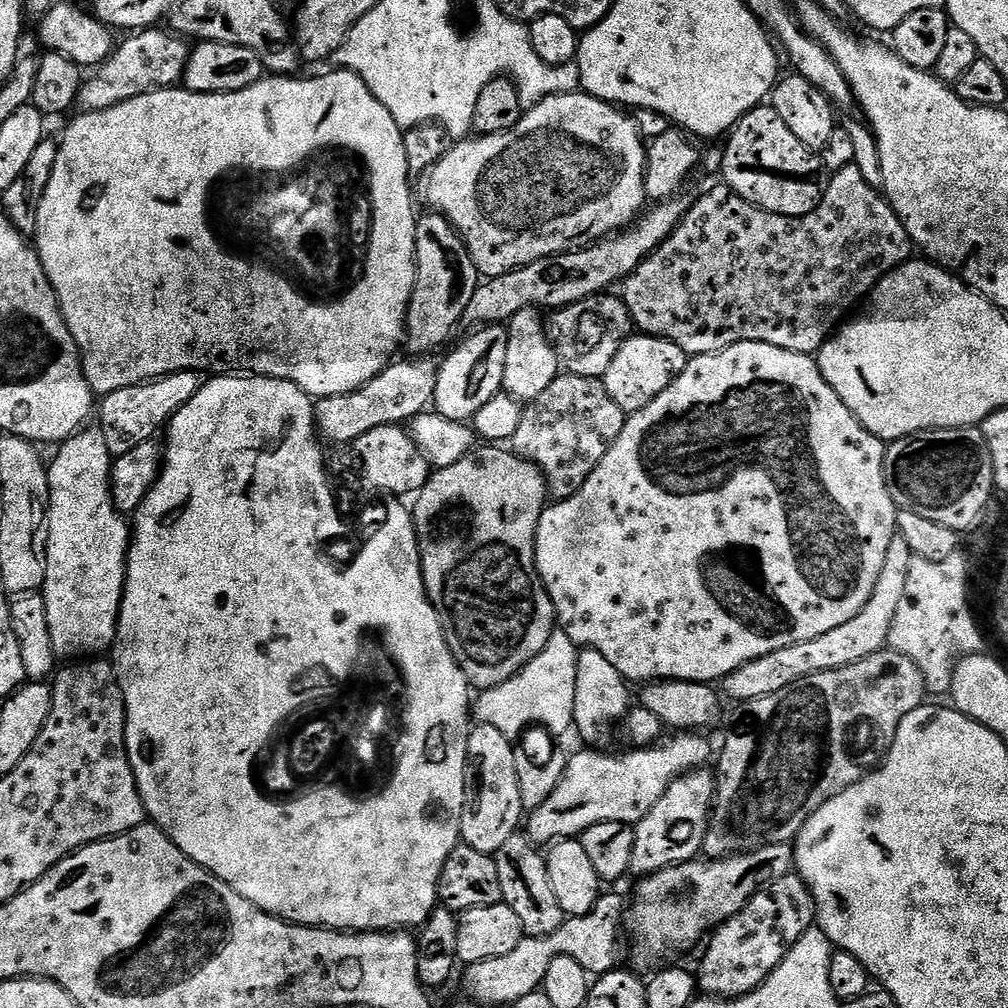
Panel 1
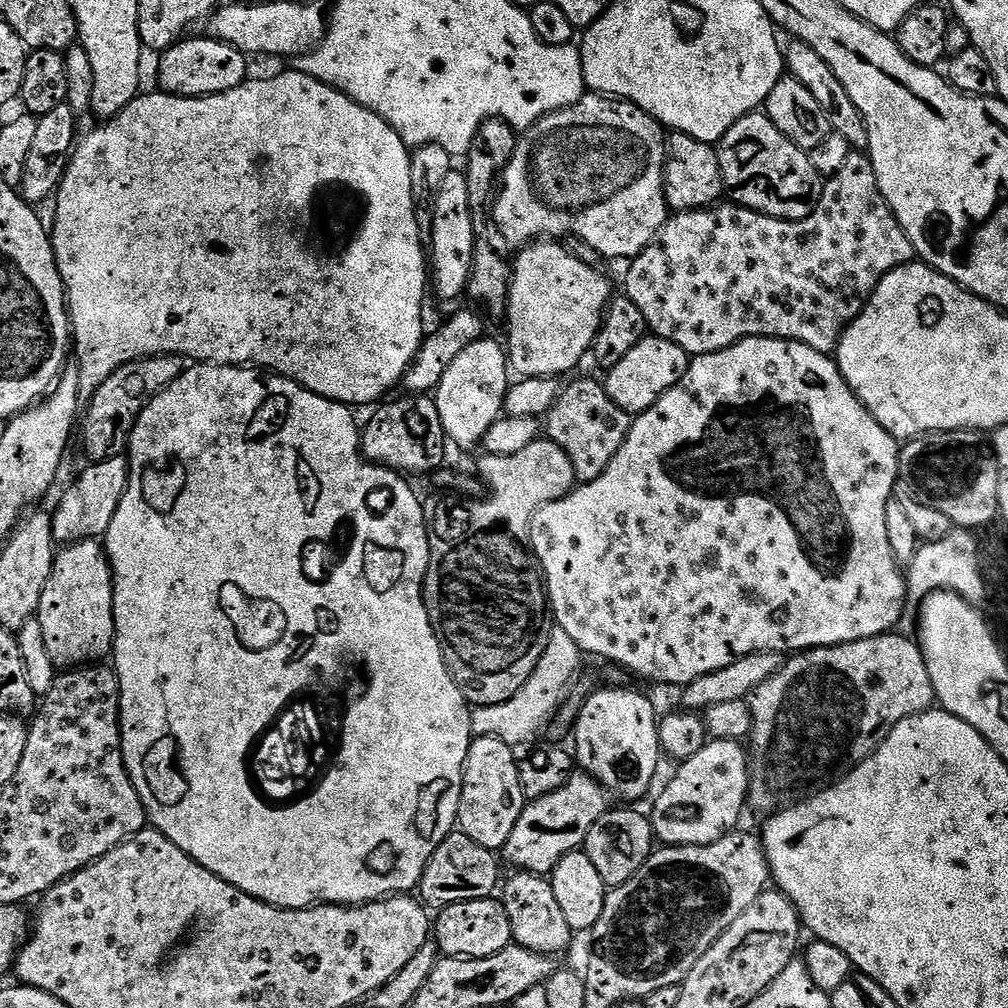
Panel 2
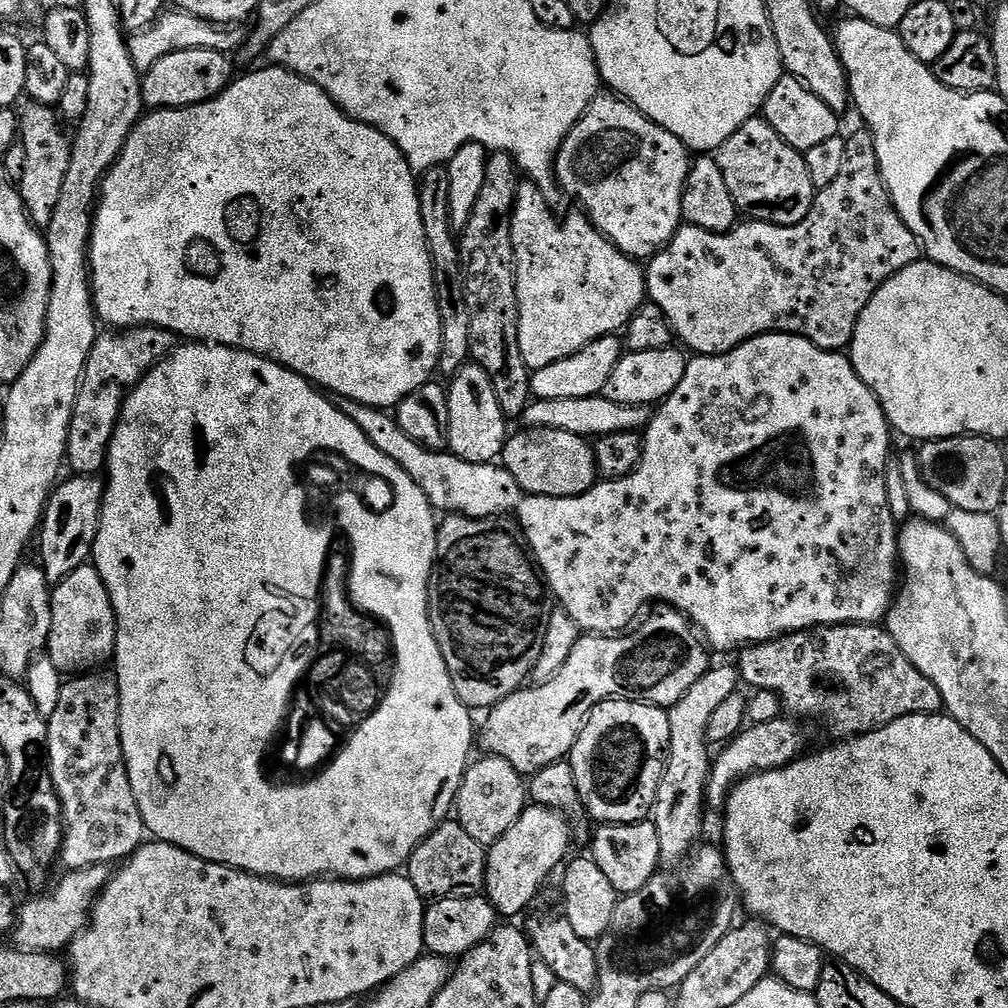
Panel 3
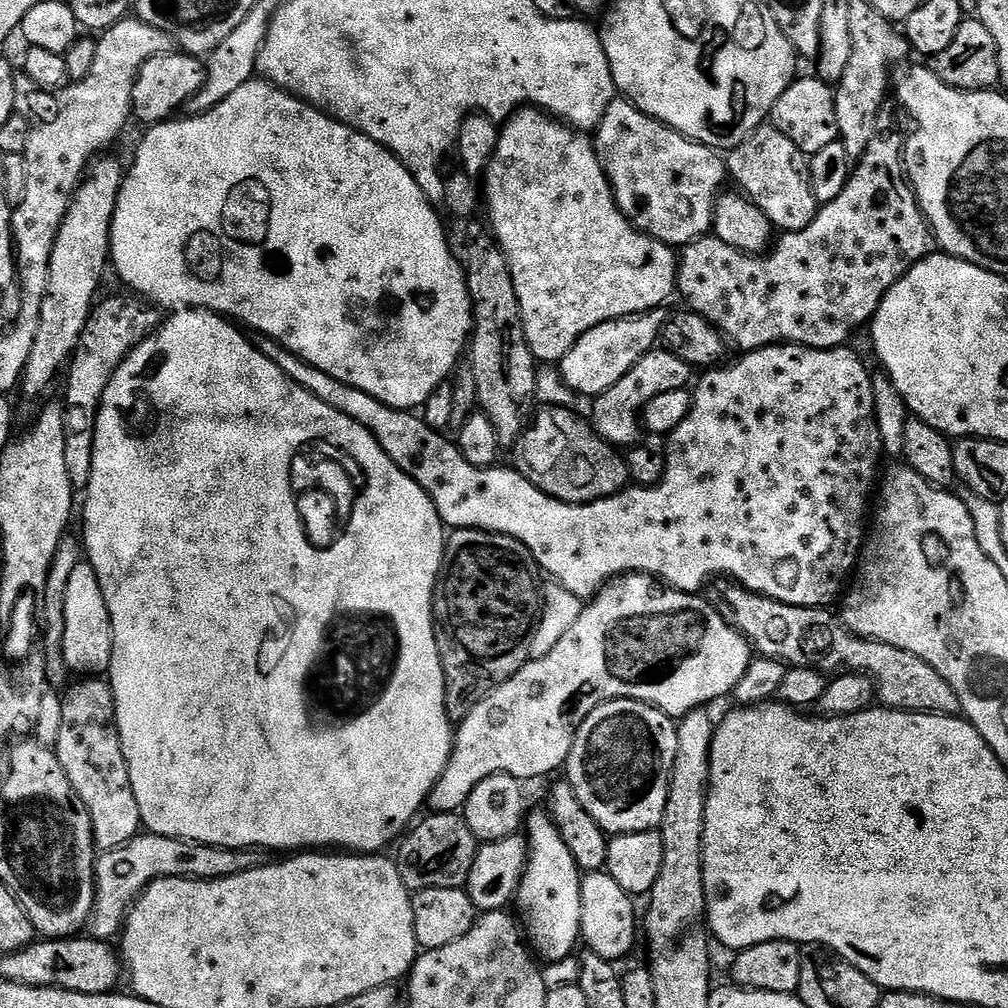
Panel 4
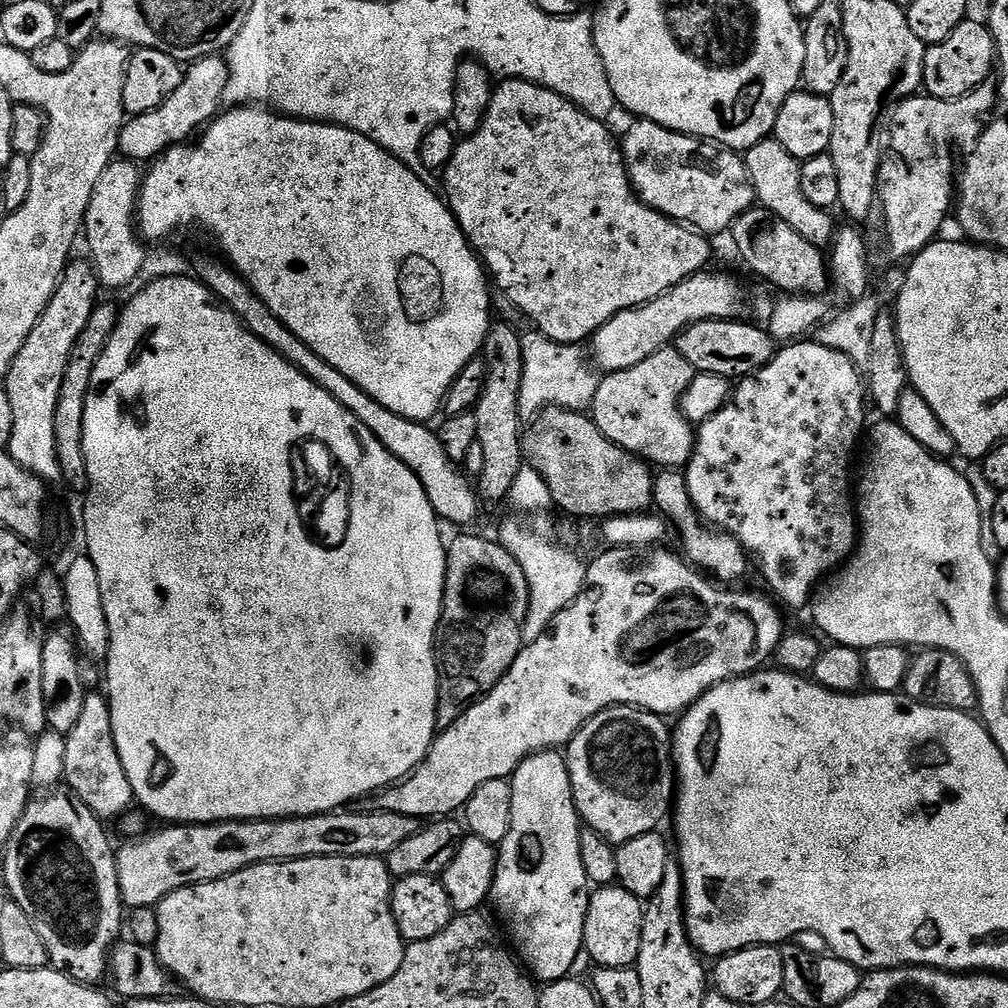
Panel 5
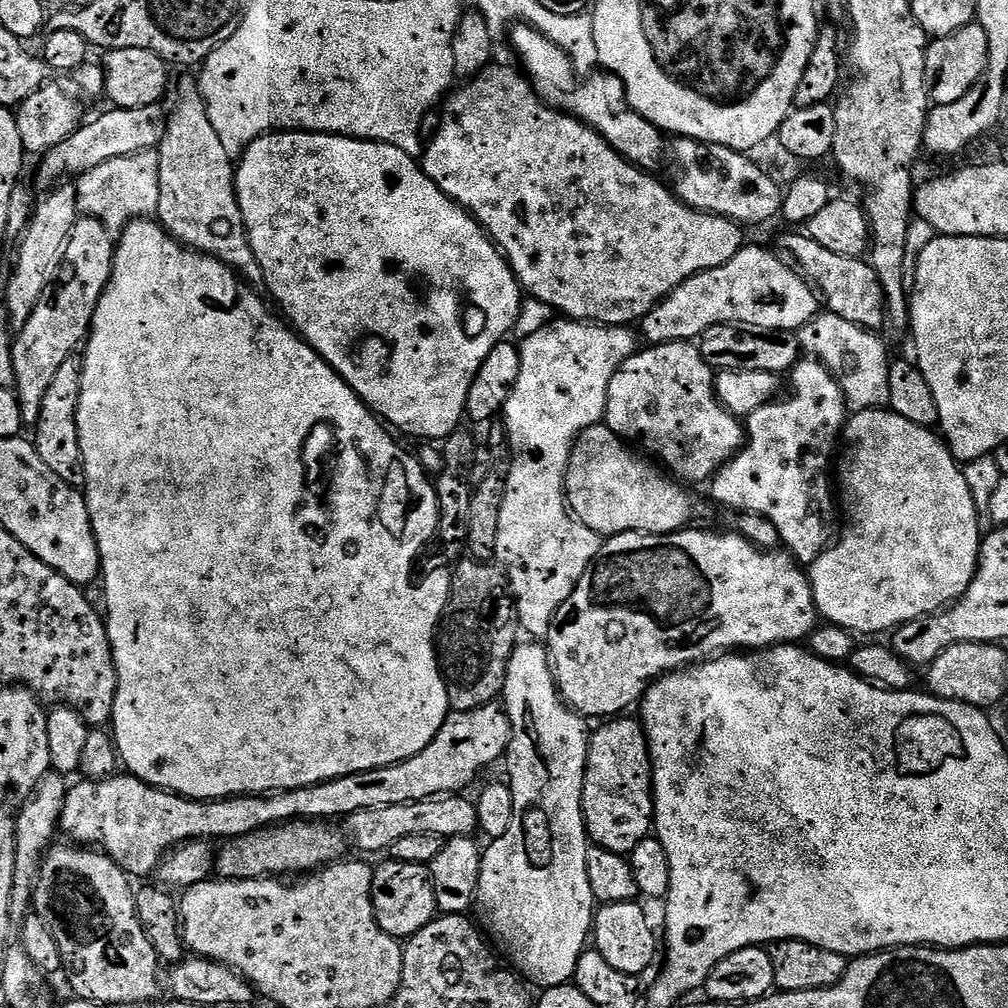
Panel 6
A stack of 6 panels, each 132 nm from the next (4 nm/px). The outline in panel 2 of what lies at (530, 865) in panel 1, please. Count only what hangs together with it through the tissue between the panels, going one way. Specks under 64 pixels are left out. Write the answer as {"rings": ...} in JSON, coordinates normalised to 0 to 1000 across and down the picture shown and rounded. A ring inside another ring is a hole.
{"rings":[[[513,864],[499,878],[498,896],[506,911],[506,923],[509,934],[522,942],[530,942],[539,948],[551,949],[552,944],[560,944],[567,937],[569,926],[565,915],[558,907],[554,899],[554,891],[550,891],[547,872],[534,865]]]}

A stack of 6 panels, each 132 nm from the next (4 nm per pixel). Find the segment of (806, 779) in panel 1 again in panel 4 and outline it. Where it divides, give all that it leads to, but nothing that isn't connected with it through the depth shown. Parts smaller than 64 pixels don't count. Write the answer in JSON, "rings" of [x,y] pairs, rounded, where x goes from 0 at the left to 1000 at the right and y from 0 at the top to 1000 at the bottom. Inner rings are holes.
{"rings":[[[721,573],[711,574],[701,580],[700,593],[716,609],[716,613],[730,627],[734,627],[741,633],[742,638],[753,650],[773,655],[779,661],[788,663],[807,663],[818,669],[832,669],[834,667],[856,667],[858,671],[865,674],[869,681],[869,689],[872,697],[878,703],[890,706],[914,706],[923,708],[930,712],[948,712],[953,709],[950,688],[942,685],[942,677],[927,665],[915,653],[911,653],[907,648],[899,645],[891,645],[891,641],[883,641],[879,637],[871,637],[864,633],[849,631],[846,627],[837,622],[834,612],[829,611],[820,602],[797,603],[796,601],[784,601],[772,597],[768,593],[760,593],[751,587],[740,585],[735,579]]]}

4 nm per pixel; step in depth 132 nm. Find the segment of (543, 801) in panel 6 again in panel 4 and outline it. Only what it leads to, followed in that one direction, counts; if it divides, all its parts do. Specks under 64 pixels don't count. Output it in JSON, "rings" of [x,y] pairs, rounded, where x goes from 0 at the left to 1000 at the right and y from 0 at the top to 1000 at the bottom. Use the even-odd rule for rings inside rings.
{"rings":[[[525,805],[522,810],[522,832],[524,854],[516,872],[516,882],[510,890],[511,900],[516,900],[514,913],[537,953],[547,954],[568,947],[571,936],[576,936],[577,887],[575,874],[577,866],[569,855],[562,835],[554,827],[543,805]]]}

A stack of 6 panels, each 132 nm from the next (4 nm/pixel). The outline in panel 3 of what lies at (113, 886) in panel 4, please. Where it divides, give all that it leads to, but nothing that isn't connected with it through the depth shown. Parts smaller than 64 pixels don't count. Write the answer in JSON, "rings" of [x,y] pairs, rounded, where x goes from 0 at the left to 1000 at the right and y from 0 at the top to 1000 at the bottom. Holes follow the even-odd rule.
{"rings":[[[94,857],[88,861],[72,861],[63,866],[64,869],[56,877],[53,885],[36,889],[19,898],[14,918],[15,939],[31,944],[60,946],[71,936],[71,932],[87,920],[89,906],[99,885],[109,872],[109,861],[105,857]]]}

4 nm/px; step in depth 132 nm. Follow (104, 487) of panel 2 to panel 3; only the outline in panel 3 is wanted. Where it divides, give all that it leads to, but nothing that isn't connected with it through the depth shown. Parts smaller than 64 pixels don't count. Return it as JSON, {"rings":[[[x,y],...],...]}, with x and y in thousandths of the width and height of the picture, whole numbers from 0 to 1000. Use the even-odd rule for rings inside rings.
{"rings":[[[71,470],[68,473],[68,476],[61,475],[49,492],[48,501],[44,503],[44,514],[38,525],[38,559],[44,564],[49,580],[52,581],[69,573],[73,565],[90,557],[91,543],[97,534],[97,522],[103,501],[104,477],[98,471]]]}

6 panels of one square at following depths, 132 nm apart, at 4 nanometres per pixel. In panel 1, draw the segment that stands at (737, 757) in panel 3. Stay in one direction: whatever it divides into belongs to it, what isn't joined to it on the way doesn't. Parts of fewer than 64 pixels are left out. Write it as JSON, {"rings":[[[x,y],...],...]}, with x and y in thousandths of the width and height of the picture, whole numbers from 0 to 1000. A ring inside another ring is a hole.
{"rings":[[[697,761],[674,770],[661,784],[661,788],[653,792],[649,804],[645,804],[645,808],[641,808],[641,812],[630,818],[631,834],[625,862],[628,870],[638,871],[658,861],[689,853],[695,848],[710,793],[711,771],[707,767],[705,770],[702,765],[701,761]]]}

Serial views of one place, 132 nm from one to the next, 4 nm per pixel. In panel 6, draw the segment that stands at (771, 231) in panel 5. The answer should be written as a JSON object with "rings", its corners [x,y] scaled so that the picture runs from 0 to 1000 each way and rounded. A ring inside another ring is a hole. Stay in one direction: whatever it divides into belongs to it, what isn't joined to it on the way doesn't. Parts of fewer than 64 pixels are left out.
{"rings":[[[801,232],[776,235],[772,250],[803,282],[808,284],[816,305],[822,311],[837,315],[853,325],[876,326],[877,285],[871,280],[871,274],[867,272],[860,257],[851,254],[839,256],[839,252],[826,252],[824,248],[819,248],[819,244],[812,244],[812,240],[808,240]]]}

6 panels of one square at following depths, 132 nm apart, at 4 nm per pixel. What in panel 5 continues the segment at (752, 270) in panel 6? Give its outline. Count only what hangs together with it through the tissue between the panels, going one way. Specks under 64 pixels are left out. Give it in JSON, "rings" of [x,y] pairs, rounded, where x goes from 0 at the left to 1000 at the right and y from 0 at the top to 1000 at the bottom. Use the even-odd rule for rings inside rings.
{"rings":[[[706,269],[691,270],[636,306],[617,308],[617,312],[605,315],[605,319],[598,321],[585,337],[590,364],[599,371],[625,367],[625,363],[641,359],[645,351],[653,351],[653,347],[664,344],[687,321],[697,317],[725,317],[733,314],[738,306],[738,290],[733,280],[726,274],[713,274]]]}

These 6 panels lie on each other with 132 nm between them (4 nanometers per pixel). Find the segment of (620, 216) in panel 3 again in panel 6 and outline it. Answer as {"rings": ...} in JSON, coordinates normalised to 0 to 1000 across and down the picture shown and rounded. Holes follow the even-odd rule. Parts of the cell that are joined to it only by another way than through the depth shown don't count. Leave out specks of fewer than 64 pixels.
{"rings":[[[675,137],[671,142],[671,183],[669,189],[678,202],[690,206],[693,210],[703,210],[709,214],[719,214],[721,218],[729,218],[735,224],[742,222],[758,222],[761,218],[774,214],[774,205],[778,199],[775,184],[770,184],[766,175],[761,175],[745,158],[745,154],[730,151],[715,143],[697,143],[694,139]]]}

